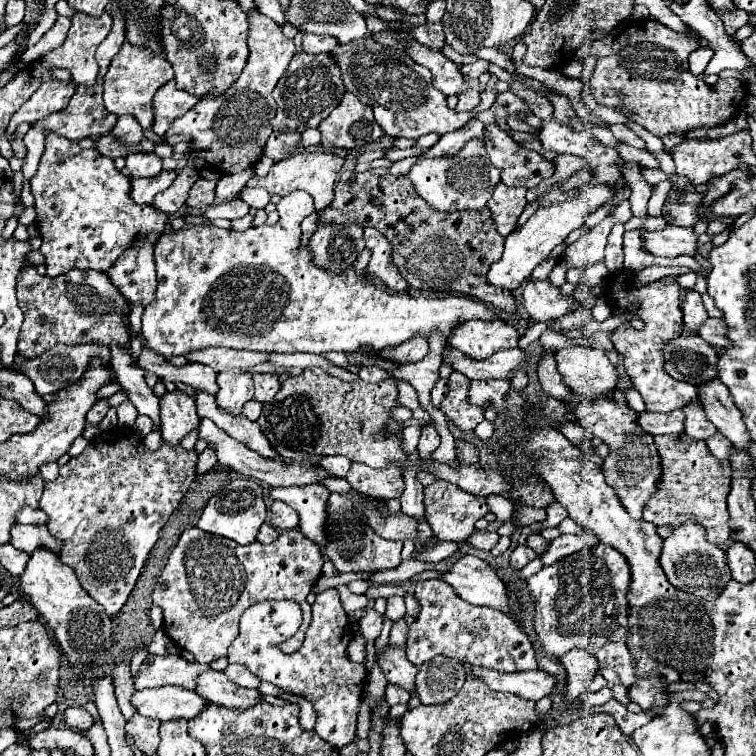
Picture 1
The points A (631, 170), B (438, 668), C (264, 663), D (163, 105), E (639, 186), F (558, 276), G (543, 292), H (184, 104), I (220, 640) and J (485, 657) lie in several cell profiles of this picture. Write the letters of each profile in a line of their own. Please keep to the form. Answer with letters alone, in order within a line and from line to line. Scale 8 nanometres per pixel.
A E
B
C
D H
F
G
I
J

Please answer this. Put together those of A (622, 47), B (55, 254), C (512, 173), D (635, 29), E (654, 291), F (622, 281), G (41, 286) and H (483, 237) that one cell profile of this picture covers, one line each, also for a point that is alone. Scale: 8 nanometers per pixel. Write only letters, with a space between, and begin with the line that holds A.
A D
B
C
E F
G
H

